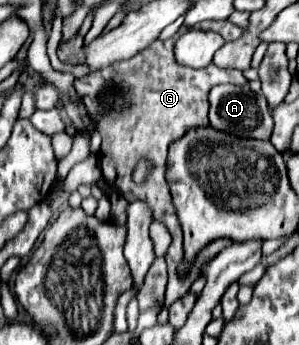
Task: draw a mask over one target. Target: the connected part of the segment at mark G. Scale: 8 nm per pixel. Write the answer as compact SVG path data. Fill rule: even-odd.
M178 34L164 42L154 42L150 48L138 52L138 56L132 56L130 60L118 60L74 82L80 100L84 102L88 114L94 118L96 128L102 134L98 160L102 174L106 176L106 182L114 186L128 202L144 200L152 208L154 220L166 224L172 234L172 244L166 252L166 264L168 264L168 288L164 302L166 308L174 300L182 298L190 290L192 282L198 278L194 276L194 272L186 280L178 280L176 276L176 266L180 264L184 252L182 252L182 230L164 178L168 146L172 140L180 138L188 128L208 124L208 92L212 86L246 84L242 72L236 70L224 70L214 64L202 70L194 70L178 64L174 58L176 38ZM140 160L150 160L152 164L148 184L136 184L132 178L132 172Z

